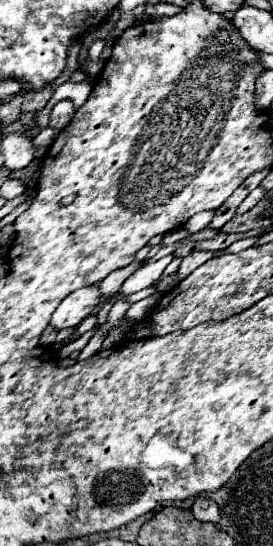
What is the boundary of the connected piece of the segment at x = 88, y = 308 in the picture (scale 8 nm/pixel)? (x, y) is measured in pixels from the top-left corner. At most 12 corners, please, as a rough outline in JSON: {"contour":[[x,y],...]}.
{"contour":[[97,286],[69,294],[53,312],[55,330],[79,326],[99,304]]}

